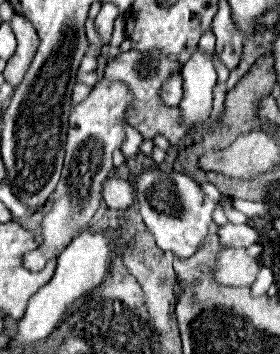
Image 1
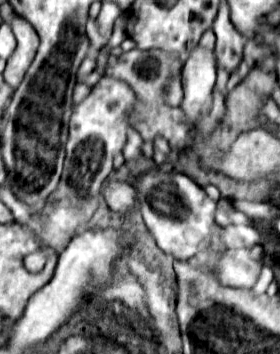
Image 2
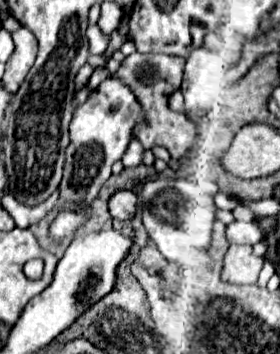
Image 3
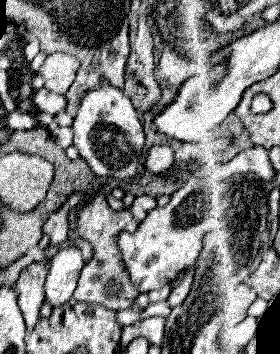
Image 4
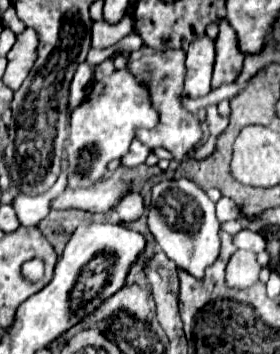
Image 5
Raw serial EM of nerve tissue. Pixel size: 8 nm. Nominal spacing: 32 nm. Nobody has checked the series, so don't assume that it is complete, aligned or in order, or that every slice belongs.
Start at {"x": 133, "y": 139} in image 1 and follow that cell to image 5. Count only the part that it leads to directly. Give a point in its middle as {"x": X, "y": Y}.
{"x": 137, "y": 156}

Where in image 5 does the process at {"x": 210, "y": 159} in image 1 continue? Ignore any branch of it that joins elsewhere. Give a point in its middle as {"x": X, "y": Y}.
{"x": 261, "y": 158}

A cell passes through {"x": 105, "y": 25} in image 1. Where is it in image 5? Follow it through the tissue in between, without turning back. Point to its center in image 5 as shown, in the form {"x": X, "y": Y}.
{"x": 116, "y": 4}

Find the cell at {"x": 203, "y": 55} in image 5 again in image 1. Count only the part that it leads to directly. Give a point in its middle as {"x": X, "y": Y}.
{"x": 197, "y": 106}

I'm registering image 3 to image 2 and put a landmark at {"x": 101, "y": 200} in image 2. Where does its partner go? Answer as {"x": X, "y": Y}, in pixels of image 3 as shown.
{"x": 100, "y": 205}

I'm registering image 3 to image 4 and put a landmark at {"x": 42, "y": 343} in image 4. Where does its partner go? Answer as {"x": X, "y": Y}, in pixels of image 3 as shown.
{"x": 207, "y": 5}

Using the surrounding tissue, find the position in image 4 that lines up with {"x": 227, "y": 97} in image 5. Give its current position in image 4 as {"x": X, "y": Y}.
{"x": 41, "y": 244}

